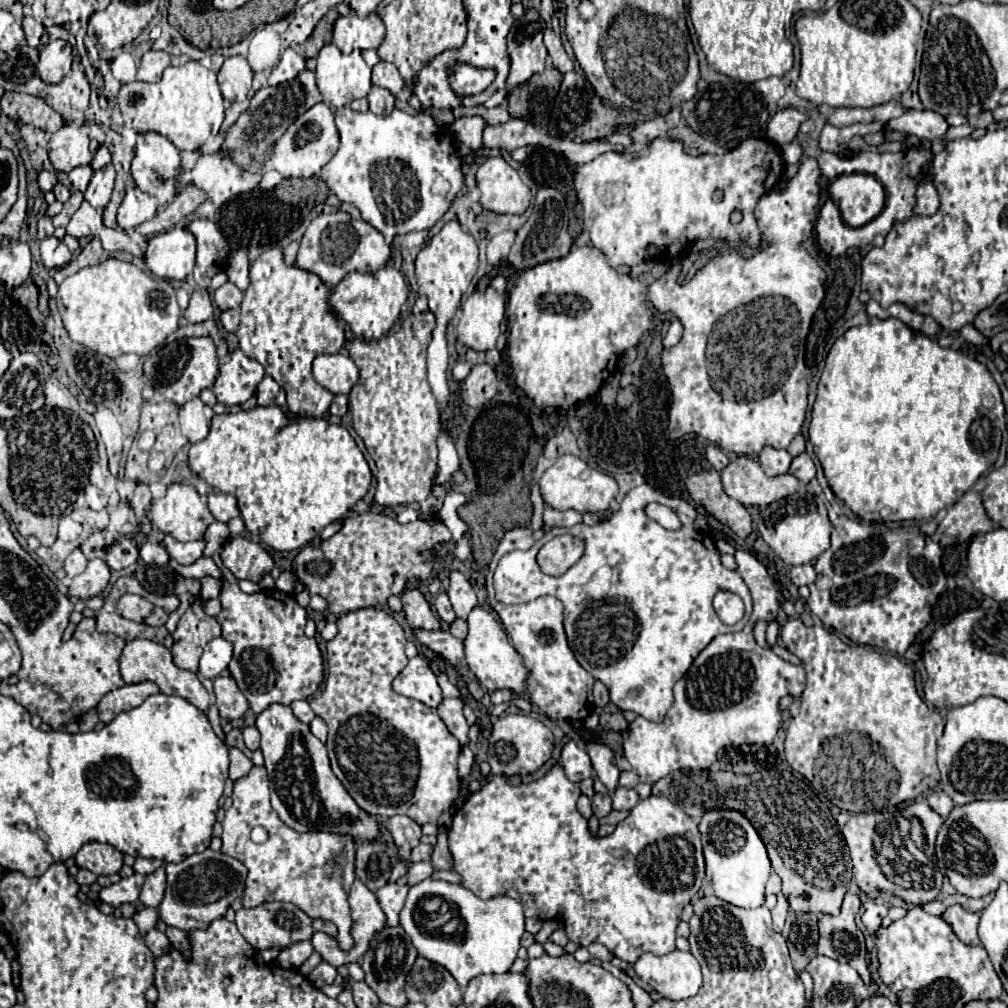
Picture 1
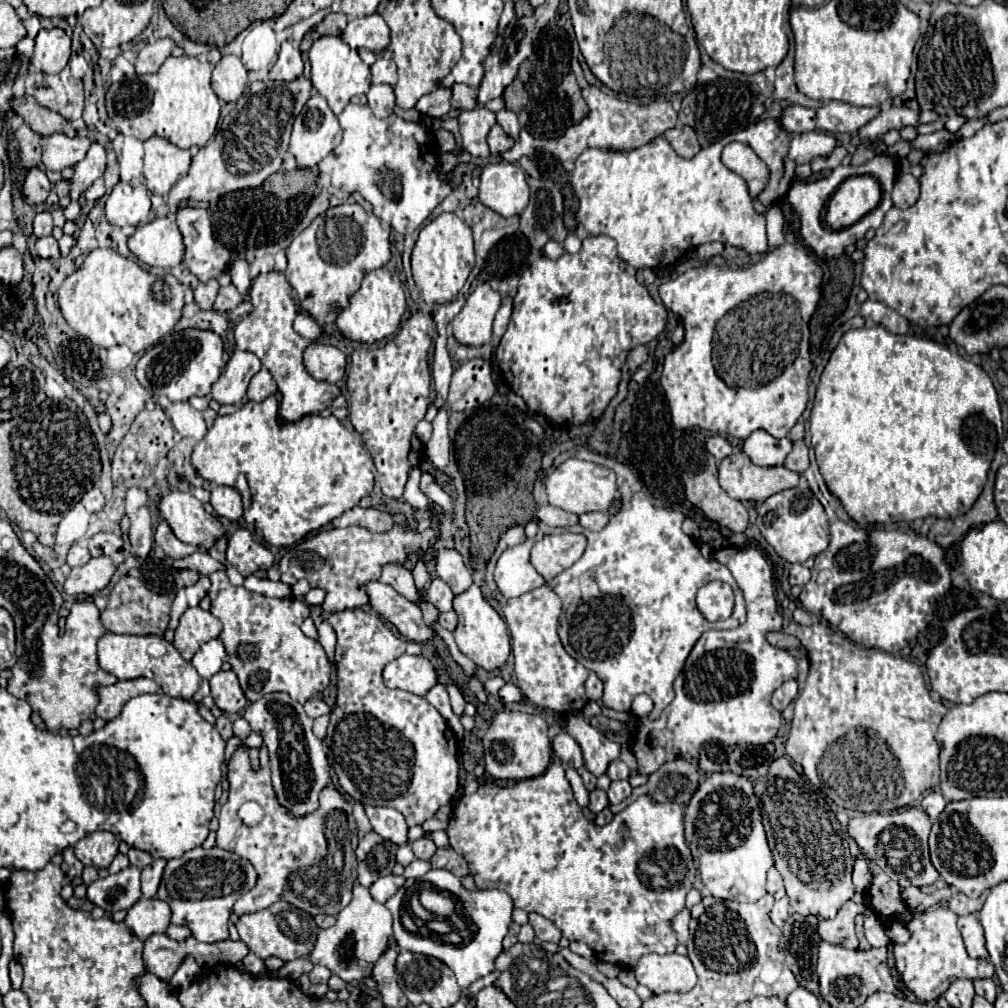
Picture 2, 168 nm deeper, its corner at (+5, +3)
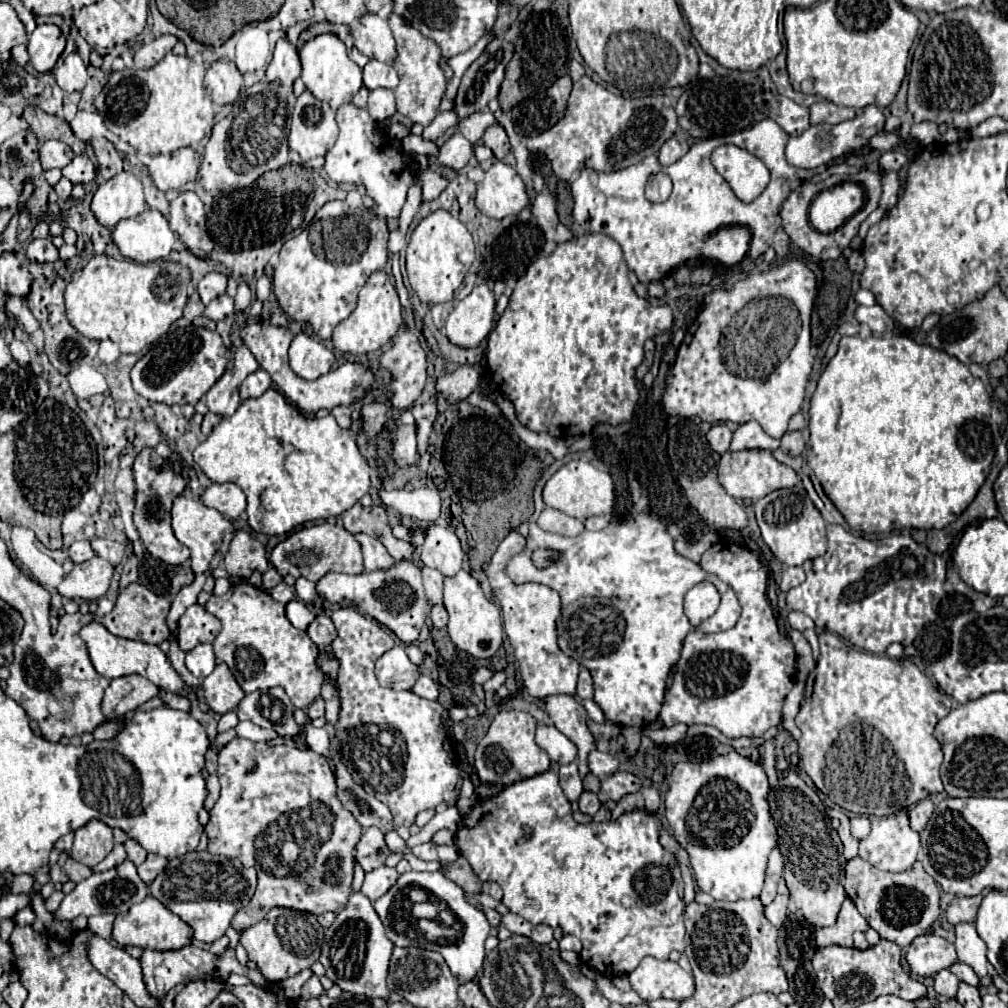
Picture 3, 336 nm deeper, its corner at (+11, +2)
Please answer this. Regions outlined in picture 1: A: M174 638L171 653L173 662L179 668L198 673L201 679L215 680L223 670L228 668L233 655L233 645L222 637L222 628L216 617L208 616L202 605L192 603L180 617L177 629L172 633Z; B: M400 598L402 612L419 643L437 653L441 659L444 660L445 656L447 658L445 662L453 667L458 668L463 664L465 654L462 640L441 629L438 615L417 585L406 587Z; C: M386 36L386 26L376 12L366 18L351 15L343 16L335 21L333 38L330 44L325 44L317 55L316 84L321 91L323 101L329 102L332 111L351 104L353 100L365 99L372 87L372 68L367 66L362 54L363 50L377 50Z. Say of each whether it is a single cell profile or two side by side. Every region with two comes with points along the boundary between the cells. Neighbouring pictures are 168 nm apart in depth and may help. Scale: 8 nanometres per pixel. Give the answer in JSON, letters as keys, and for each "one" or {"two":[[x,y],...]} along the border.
{"A":{"two":[[221,637],[215,637],[203,649],[198,662],[198,672]]},"B":{"two":[[413,629],[427,629],[440,630]]},"C":{"two":[[331,41],[344,53],[353,50],[360,51]]}}

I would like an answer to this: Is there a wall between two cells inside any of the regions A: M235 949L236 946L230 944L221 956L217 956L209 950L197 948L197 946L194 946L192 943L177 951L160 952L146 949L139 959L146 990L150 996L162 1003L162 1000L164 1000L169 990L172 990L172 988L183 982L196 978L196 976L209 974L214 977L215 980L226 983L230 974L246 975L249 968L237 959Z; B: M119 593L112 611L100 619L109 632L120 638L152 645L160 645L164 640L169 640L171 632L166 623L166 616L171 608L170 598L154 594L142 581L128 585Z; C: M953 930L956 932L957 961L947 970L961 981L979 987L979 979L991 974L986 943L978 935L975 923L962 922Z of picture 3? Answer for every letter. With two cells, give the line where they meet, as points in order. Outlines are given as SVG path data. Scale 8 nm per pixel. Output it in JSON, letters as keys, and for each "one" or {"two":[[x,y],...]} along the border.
{"A":"one","B":"one","C":{"two":[[957,961],[964,961],[979,978]]}}

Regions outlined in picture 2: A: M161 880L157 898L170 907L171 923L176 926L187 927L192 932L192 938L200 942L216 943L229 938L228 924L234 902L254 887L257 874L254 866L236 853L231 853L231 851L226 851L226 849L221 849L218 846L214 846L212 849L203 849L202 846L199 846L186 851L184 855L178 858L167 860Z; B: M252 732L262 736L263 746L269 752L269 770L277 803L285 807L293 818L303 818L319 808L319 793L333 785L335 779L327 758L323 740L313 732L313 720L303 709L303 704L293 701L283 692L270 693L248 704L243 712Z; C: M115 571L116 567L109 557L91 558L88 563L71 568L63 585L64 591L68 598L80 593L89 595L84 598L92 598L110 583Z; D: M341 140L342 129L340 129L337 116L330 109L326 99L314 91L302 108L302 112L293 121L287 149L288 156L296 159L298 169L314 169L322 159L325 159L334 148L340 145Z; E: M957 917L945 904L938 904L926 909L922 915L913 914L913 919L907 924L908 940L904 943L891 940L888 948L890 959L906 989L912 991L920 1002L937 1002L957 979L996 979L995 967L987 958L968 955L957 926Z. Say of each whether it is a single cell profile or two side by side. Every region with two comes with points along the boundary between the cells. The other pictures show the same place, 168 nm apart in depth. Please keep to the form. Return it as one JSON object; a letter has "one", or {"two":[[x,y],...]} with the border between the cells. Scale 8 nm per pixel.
{"A":"one","B":"one","C":"one","D":"one","E":"one"}

